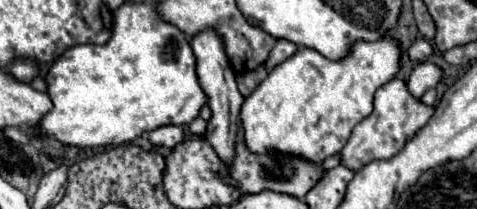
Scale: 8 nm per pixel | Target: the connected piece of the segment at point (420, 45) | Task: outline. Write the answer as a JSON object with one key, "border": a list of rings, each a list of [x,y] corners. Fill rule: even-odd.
{"border":[[[415,40],[411,44],[411,48],[409,48],[409,58],[417,60],[417,62],[423,62],[425,58],[431,56],[431,52],[433,52],[433,48],[431,48],[431,44],[427,40]]]}

